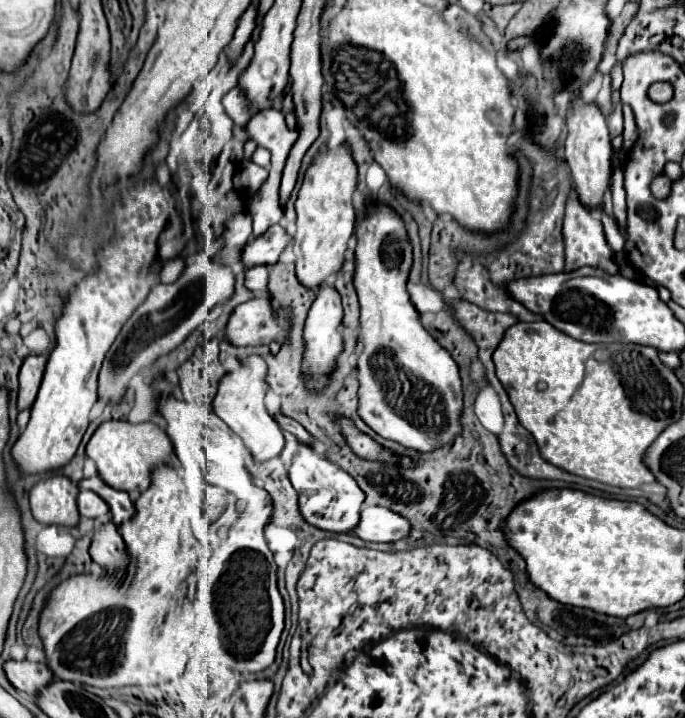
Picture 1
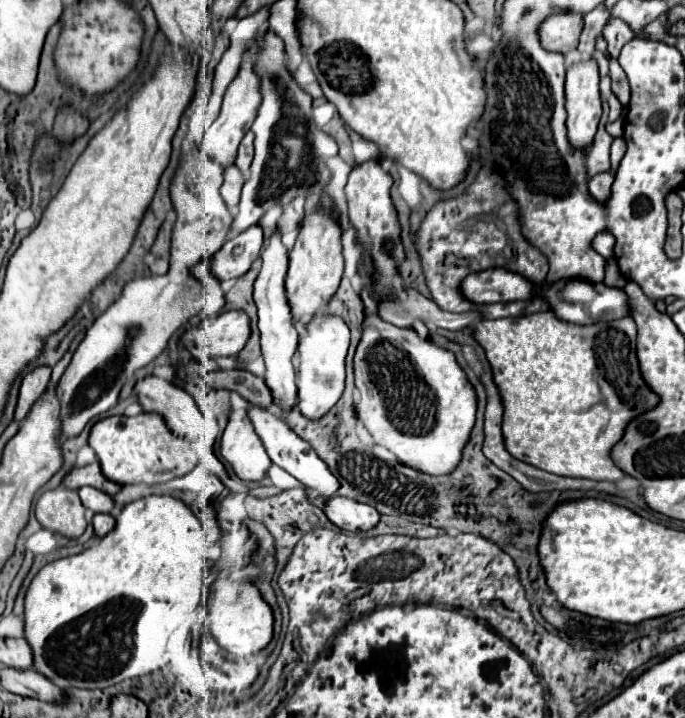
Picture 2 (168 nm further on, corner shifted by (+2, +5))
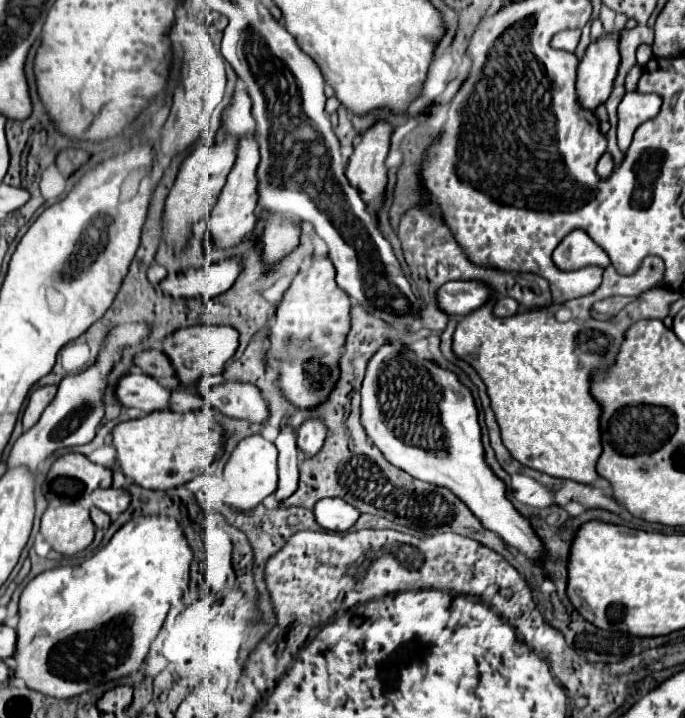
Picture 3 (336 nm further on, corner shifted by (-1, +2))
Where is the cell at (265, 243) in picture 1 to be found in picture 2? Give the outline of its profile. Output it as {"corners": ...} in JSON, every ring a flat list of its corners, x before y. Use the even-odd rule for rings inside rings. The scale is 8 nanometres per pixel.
{"corners":[[249,227,245,233,229,239,213,259,213,273,217,279,233,279,245,275,263,249,263,229]]}

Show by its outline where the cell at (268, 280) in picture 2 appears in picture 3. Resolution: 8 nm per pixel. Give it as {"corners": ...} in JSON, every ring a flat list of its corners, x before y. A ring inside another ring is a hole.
{"corners":[[284,426,274,444,278,448,278,476,280,476,274,498,276,502,282,502,298,488,298,458,294,430]]}

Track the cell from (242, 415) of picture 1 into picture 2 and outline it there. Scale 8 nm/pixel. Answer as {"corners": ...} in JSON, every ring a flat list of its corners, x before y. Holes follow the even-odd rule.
{"corners":[[247,407,229,411,229,423,221,441,221,455,233,465,233,471,241,479,261,481,265,477,271,461,247,415]]}

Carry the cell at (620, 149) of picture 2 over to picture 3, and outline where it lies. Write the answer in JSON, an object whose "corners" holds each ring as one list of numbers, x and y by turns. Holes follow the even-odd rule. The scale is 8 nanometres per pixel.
{"corners":[[628,92,622,98,622,102,618,104,618,146,622,152,626,152,632,142,632,126,640,126,642,122,654,118,660,110,660,104,660,96,654,94]]}

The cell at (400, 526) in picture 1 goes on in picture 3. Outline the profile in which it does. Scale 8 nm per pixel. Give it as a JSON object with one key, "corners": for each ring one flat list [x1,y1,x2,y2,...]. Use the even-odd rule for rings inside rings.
{"corners":[[322,498,314,504,314,516,316,522,326,528,326,530,334,530,334,532,344,532,348,530,360,516,360,512,356,508,352,508,348,502,338,500,338,498]]}

